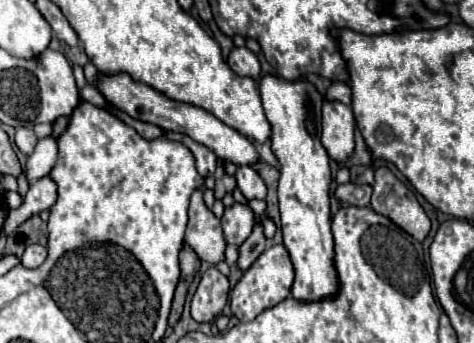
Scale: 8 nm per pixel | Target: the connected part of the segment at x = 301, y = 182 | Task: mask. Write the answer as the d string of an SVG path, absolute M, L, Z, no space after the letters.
M278 74L260 78L260 96L268 122L272 124L272 152L280 162L278 202L284 248L294 266L294 298L318 300L330 296L336 286L334 240L330 230L330 164L320 144L320 108L324 96L308 80L290 82Z

